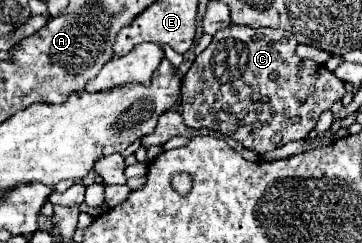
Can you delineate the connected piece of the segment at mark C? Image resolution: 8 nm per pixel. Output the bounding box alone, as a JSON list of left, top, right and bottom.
[180,24,344,154]

